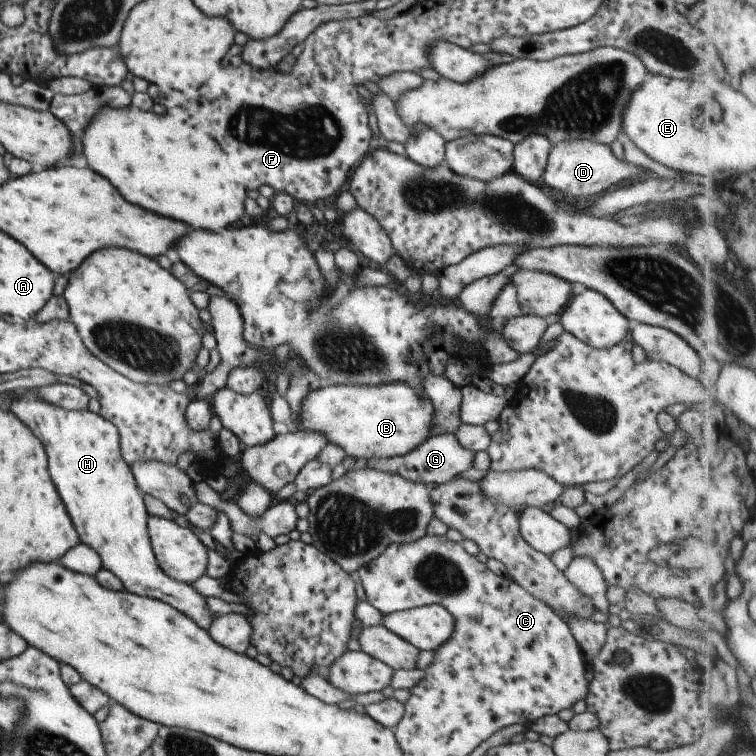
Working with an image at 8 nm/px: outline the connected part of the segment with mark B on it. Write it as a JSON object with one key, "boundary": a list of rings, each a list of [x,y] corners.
{"boundary":[[[403,383],[379,386],[321,385],[303,395],[299,414],[292,418],[299,431],[322,435],[329,444],[341,448],[346,456],[386,459],[403,456],[429,439],[431,403]]]}

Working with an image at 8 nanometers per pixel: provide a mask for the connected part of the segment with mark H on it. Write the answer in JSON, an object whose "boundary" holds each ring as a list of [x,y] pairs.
{"boundary":[[[35,389],[8,392],[12,392],[16,397],[6,404],[6,408],[25,426],[29,427],[29,430],[43,444],[43,448],[47,452],[47,470],[49,470],[51,482],[55,482],[55,490],[59,490],[59,496],[65,504],[65,510],[67,510],[67,514],[75,526],[75,532],[79,534],[79,540],[83,544],[91,546],[99,554],[103,568],[113,572],[129,592],[161,600],[161,602],[173,606],[175,610],[179,610],[181,614],[185,614],[187,618],[191,618],[197,626],[207,628],[211,622],[209,617],[211,613],[203,601],[204,597],[195,593],[188,584],[171,580],[158,567],[153,556],[146,531],[148,514],[142,501],[144,494],[141,489],[137,488],[129,465],[123,460],[120,451],[119,431],[115,425],[101,415],[92,413],[87,409],[74,411],[52,406],[50,402],[36,397]]]}

